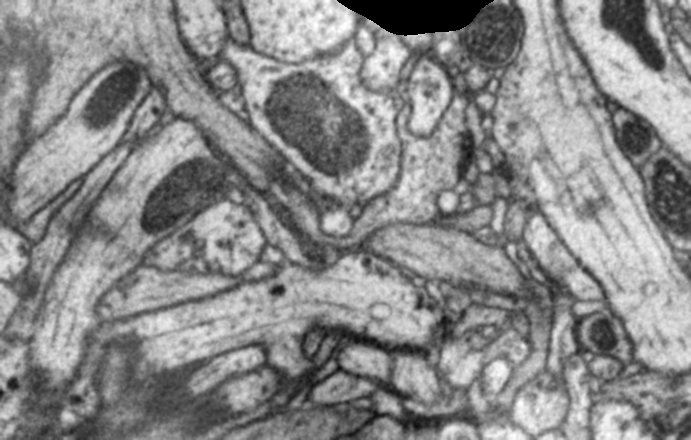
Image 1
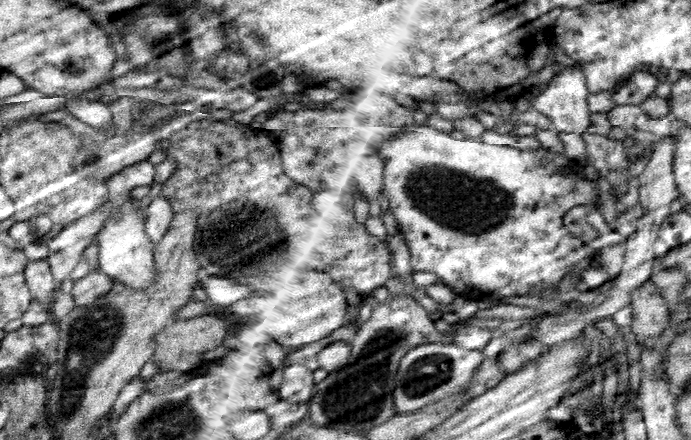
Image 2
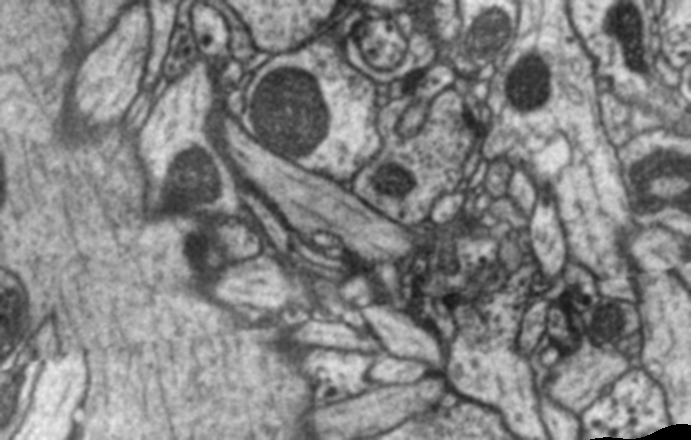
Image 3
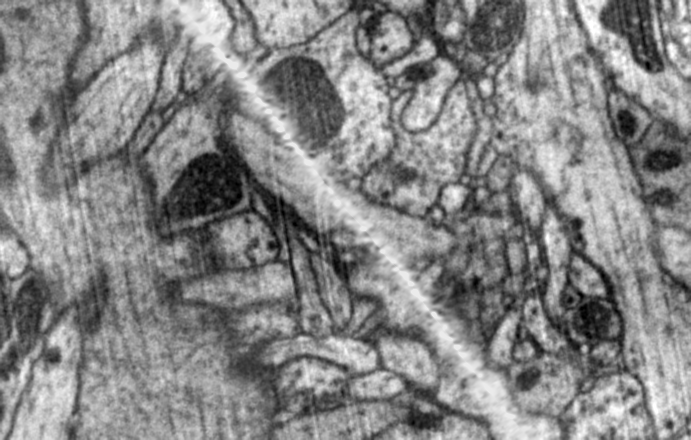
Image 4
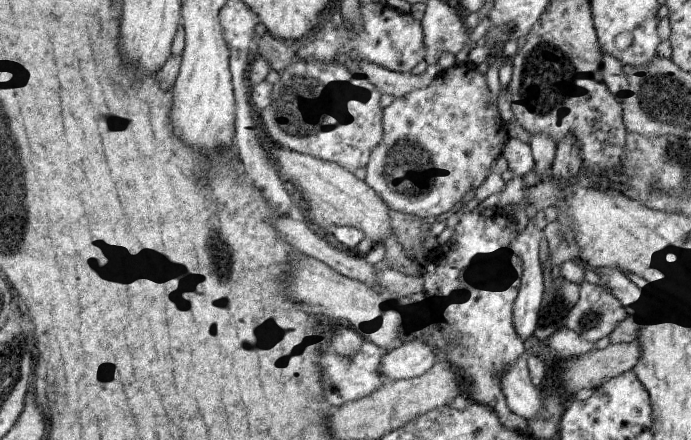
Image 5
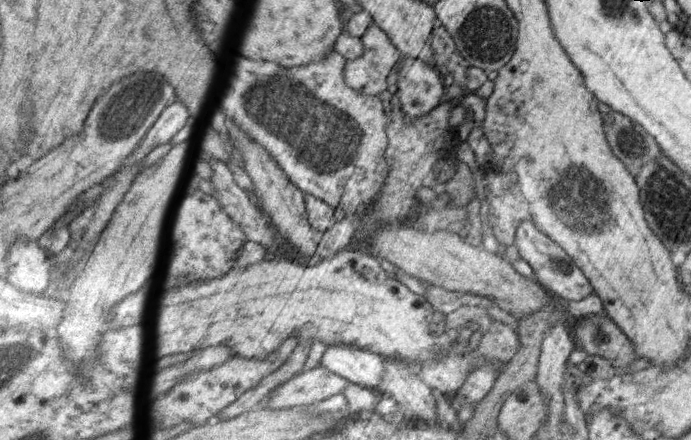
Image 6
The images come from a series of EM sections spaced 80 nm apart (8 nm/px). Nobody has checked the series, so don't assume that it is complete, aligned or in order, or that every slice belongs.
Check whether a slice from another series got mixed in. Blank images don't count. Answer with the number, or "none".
2

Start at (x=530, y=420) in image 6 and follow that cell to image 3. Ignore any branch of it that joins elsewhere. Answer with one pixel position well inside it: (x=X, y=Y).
(x=576, y=380)

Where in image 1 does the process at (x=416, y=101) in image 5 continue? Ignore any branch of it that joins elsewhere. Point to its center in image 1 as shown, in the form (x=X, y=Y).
(x=434, y=164)

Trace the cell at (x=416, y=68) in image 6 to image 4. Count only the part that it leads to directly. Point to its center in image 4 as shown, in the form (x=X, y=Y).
(x=433, y=82)

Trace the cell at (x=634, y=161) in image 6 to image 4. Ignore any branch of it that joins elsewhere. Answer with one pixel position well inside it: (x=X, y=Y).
(x=631, y=121)

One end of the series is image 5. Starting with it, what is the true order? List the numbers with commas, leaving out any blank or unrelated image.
5, 3, 4, 1, 6

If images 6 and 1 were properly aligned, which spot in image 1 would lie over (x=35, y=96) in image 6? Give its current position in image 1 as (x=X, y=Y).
(x=20, y=93)

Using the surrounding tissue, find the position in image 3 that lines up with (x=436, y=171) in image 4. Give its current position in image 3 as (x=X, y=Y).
(x=427, y=180)

